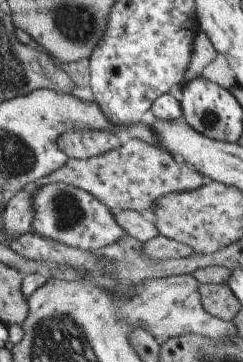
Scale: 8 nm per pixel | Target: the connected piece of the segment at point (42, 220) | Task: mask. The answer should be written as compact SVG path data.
M47 183L31 195L31 205L33 205L33 221L31 221L30 231L39 237L69 247L95 251L115 243L117 239L126 235L125 231L115 223L113 214L105 205L99 203L99 200L91 197L89 193L75 189L73 185Z

